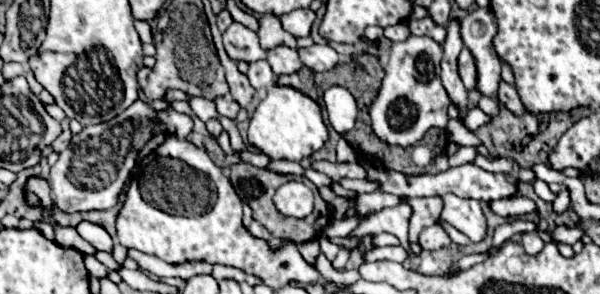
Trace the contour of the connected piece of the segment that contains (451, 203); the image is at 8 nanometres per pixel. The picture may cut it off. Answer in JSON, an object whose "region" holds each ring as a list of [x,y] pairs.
{"region":[[[444,196],[444,210],[438,222],[448,222],[460,232],[464,232],[472,242],[486,238],[486,216],[478,200],[466,200],[458,196]]]}

